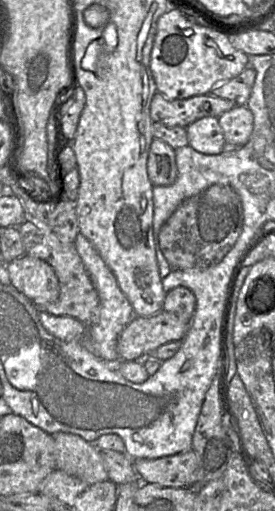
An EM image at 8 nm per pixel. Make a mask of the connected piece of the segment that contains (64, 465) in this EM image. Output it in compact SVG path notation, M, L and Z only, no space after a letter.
M64 432L52 434L56 448L56 469L89 483L109 480L101 450L82 437Z

